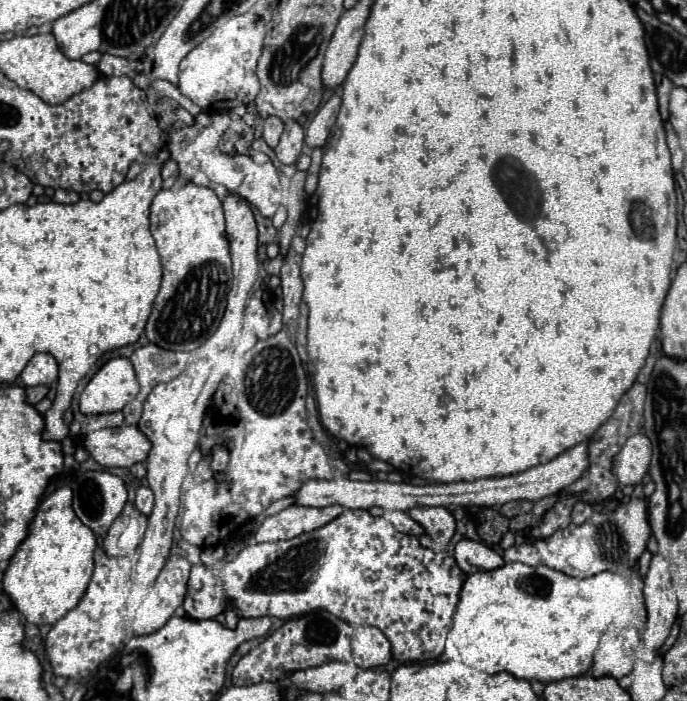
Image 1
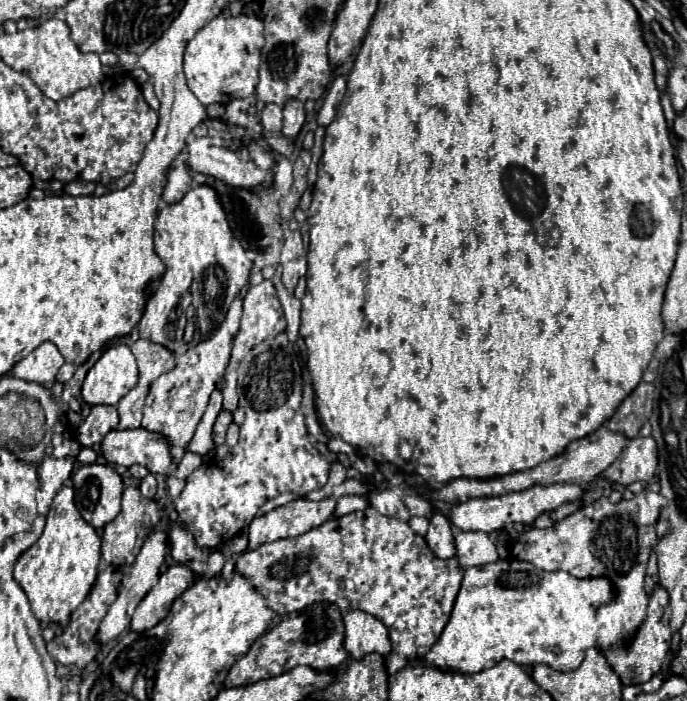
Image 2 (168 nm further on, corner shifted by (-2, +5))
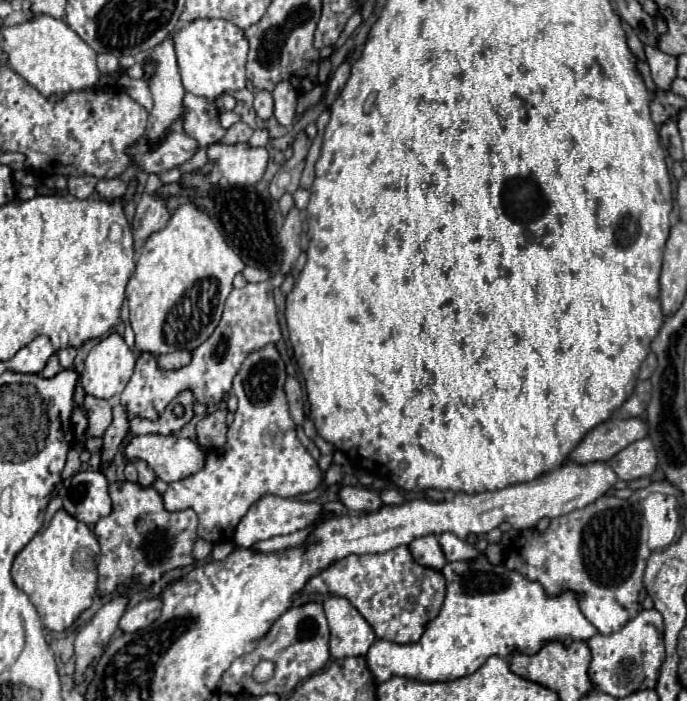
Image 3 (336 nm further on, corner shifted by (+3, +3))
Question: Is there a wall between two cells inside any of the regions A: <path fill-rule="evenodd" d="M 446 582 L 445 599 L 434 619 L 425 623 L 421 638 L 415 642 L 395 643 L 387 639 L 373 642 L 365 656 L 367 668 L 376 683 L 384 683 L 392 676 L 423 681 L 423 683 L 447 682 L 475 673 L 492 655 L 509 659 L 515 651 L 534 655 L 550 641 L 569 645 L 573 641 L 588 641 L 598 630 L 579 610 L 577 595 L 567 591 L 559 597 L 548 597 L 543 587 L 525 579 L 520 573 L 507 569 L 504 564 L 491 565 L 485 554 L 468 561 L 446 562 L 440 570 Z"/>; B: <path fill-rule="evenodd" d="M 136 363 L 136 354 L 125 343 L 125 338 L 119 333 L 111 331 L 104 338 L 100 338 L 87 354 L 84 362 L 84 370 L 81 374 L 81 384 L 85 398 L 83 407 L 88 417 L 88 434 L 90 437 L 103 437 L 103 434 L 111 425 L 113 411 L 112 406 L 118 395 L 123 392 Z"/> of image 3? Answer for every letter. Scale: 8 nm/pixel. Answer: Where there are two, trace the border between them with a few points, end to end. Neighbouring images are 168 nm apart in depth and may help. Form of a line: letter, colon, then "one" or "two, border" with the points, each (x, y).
A: one
B: two, border (86, 394), (99, 398), (112, 400)

